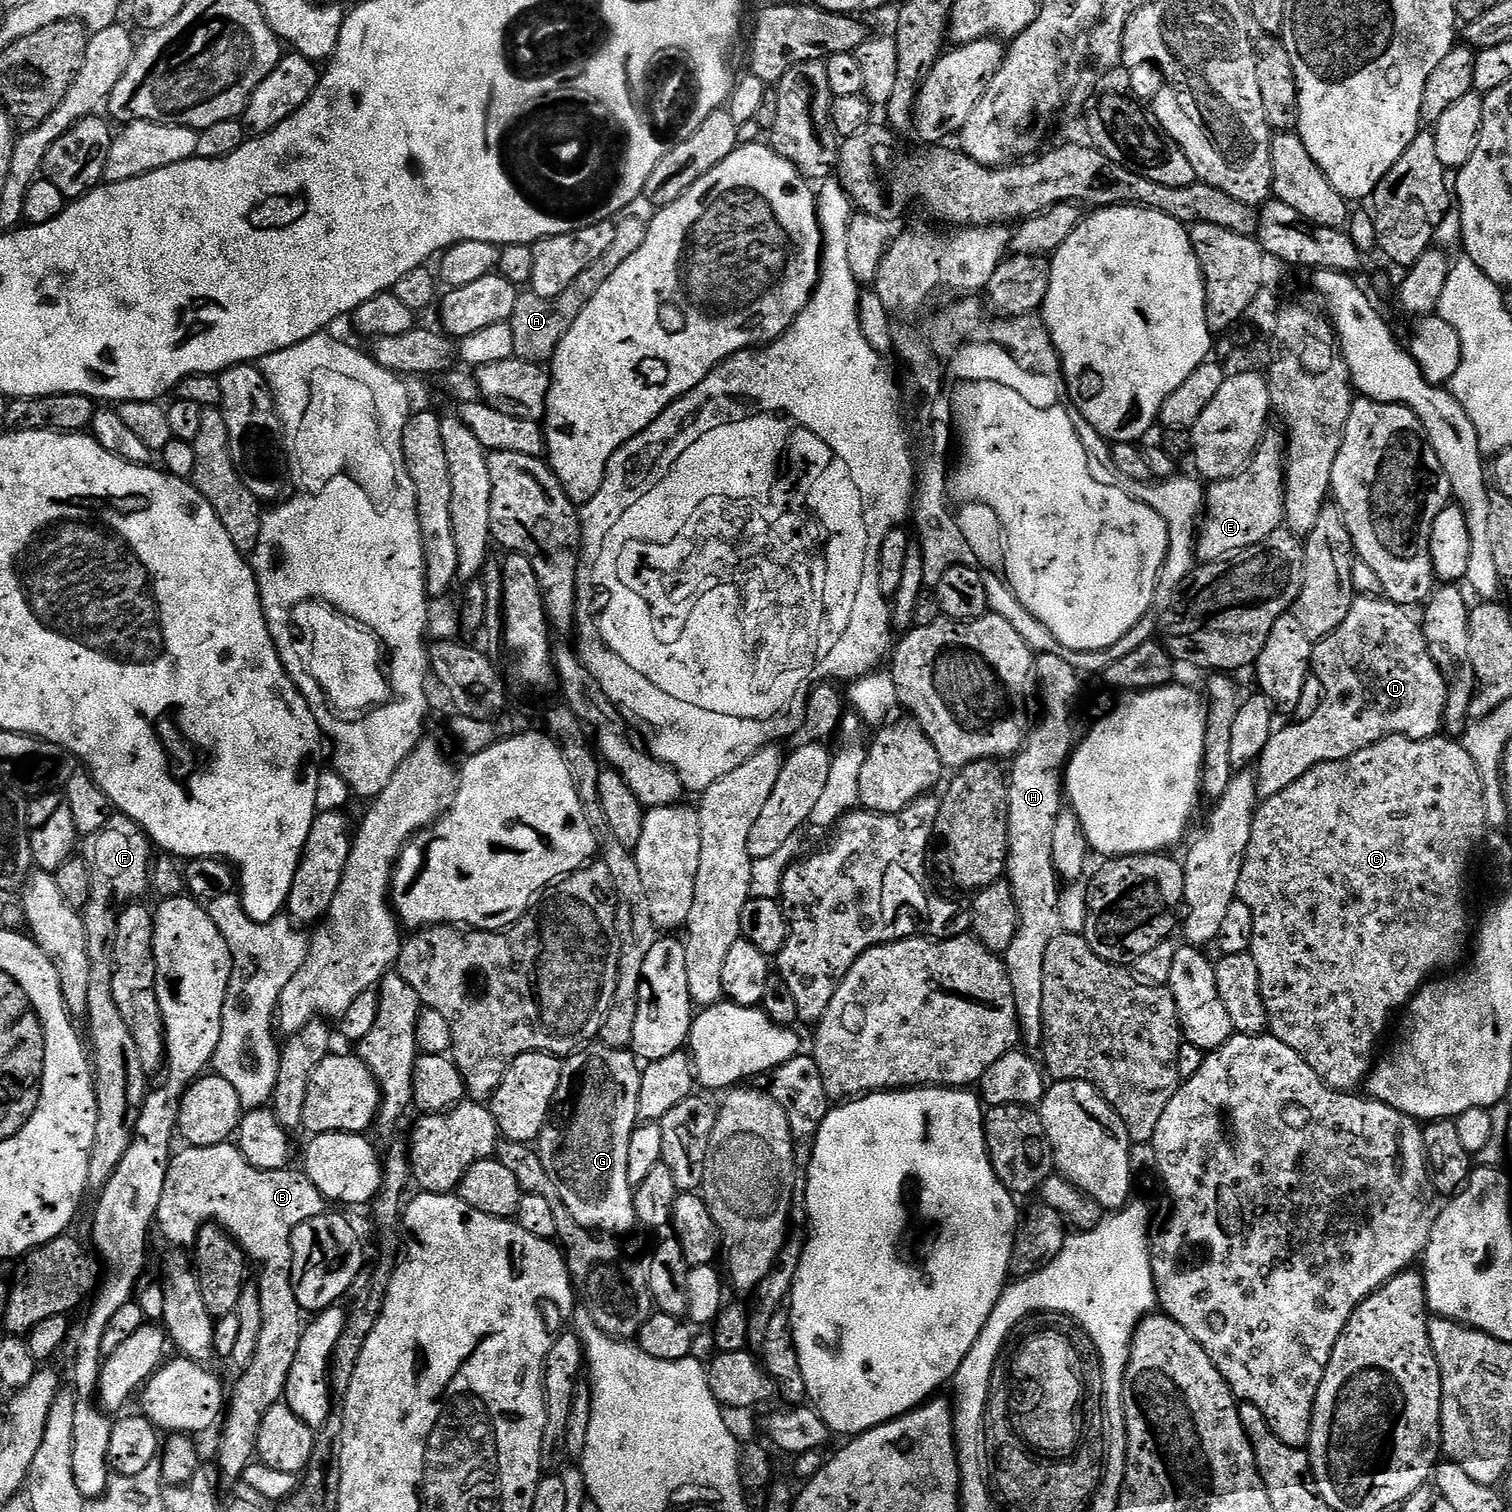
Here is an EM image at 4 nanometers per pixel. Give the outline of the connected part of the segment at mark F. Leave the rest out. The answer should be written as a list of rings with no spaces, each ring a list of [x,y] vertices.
[[[113,814],[106,822],[106,826],[102,826],[102,830],[98,830],[94,834],[83,837],[82,840],[82,858],[88,864],[88,869],[92,875],[92,885],[90,886],[90,898],[87,906],[82,909],[84,917],[84,925],[86,926],[86,938],[88,939],[88,953],[90,954],[90,991],[88,991],[88,1015],[86,1023],[88,1023],[88,1032],[92,1035],[92,1044],[90,1040],[90,1063],[94,1069],[94,1079],[96,1081],[96,1101],[98,1102],[98,1126],[94,1130],[94,1146],[90,1150],[90,1170],[88,1171],[88,1187],[92,1190],[103,1189],[104,1183],[110,1179],[112,1172],[118,1166],[118,1162],[122,1162],[122,1158],[126,1154],[126,1150],[132,1145],[132,1137],[138,1118],[140,1117],[140,1108],[144,1104],[146,1095],[146,1087],[144,1088],[144,1079],[146,1073],[142,1066],[142,1058],[138,1058],[138,1046],[134,1046],[134,1034],[130,1034],[130,1030],[126,1026],[126,1018],[122,1018],[122,1014],[118,1011],[118,1002],[114,1002],[114,990],[112,989],[112,941],[116,938],[116,917],[118,910],[126,904],[139,901],[144,895],[150,892],[150,877],[152,875],[152,867],[154,861],[154,848],[148,838],[148,833],[144,831],[140,825],[135,824],[130,817],[123,814]]]

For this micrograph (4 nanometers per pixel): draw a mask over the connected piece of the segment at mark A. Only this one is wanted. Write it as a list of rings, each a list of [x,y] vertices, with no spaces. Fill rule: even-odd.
[[[638,218],[619,221],[614,230],[614,242],[606,250],[606,254],[597,258],[588,269],[582,270],[582,274],[578,274],[578,278],[574,278],[574,282],[570,282],[570,286],[566,286],[562,294],[558,294],[558,298],[538,298],[538,294],[531,290],[521,291],[517,295],[510,321],[514,330],[515,359],[539,365],[551,361],[558,350],[558,342],[566,338],[566,330],[570,330],[570,326],[574,326],[574,318],[582,314],[582,306],[586,306],[586,302],[590,302],[590,298],[598,294],[598,286],[602,286],[602,282],[606,282],[606,278],[610,278],[610,274],[614,274],[614,270],[618,270],[618,266],[622,266],[622,262],[626,262],[626,258],[630,258],[630,254],[634,254],[638,246],[642,246],[642,242],[646,242],[647,229],[647,223]]]

